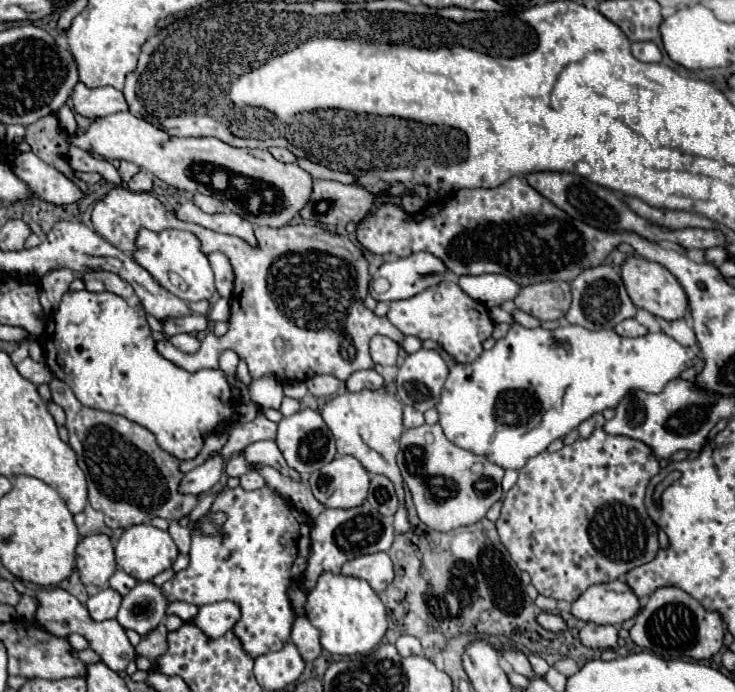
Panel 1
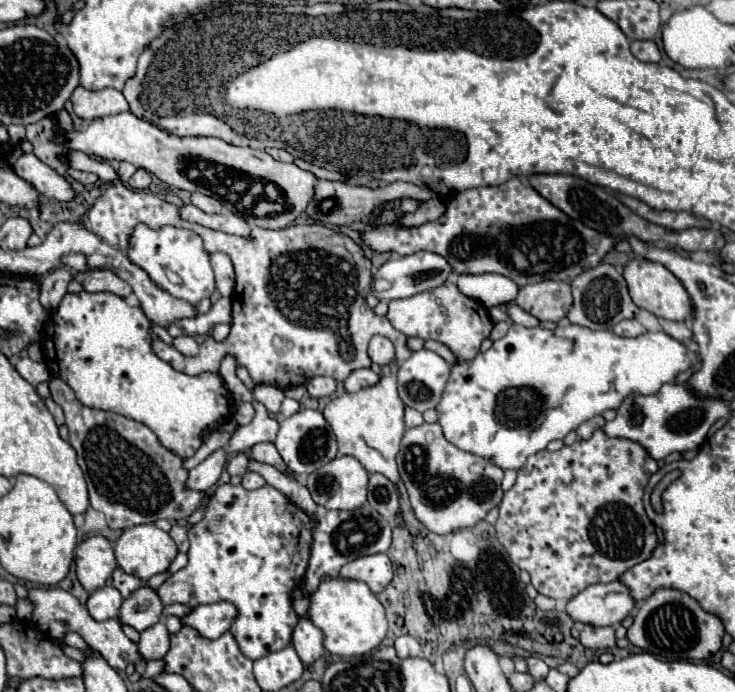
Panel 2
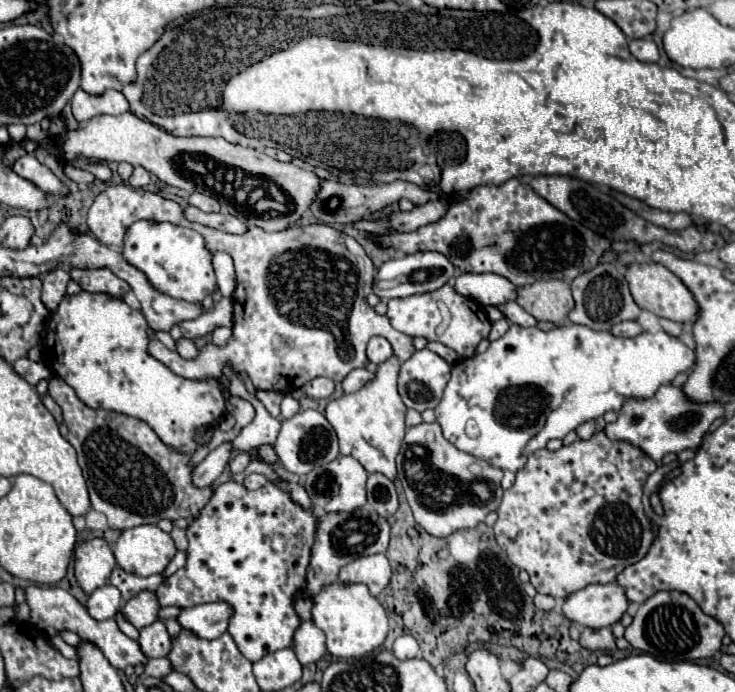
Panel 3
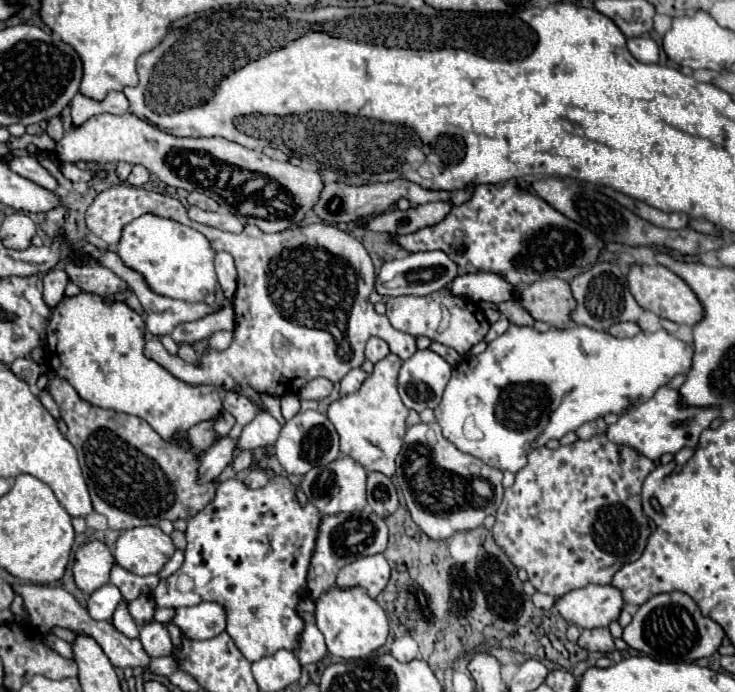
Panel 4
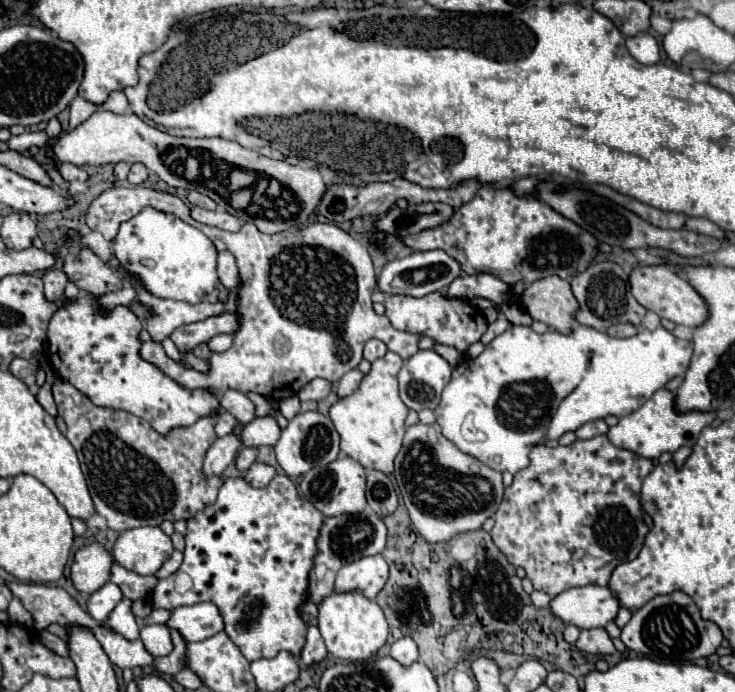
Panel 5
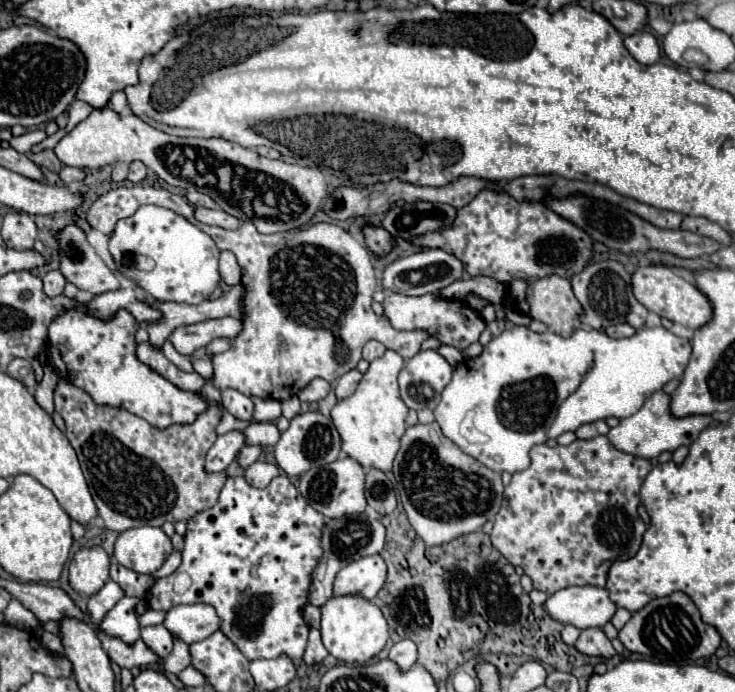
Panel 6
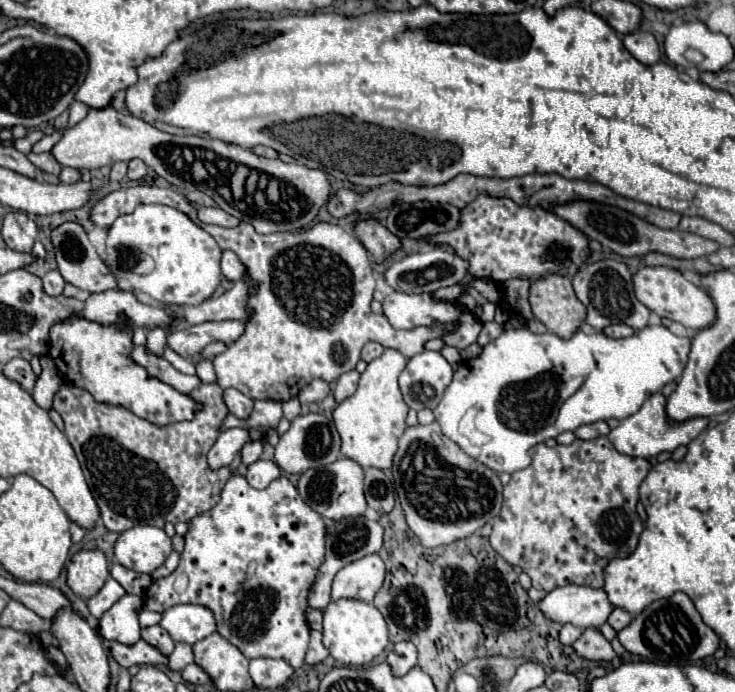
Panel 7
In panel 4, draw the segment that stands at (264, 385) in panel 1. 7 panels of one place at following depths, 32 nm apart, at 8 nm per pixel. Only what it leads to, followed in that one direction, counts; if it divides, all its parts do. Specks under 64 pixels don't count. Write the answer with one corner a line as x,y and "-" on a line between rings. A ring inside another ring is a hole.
260,394
260,396
262,396
262,400
266,400
268,412
270,412
280,424
284,424
284,418
282,418
282,414
280,414
280,398
278,398
278,396
270,396
270,394

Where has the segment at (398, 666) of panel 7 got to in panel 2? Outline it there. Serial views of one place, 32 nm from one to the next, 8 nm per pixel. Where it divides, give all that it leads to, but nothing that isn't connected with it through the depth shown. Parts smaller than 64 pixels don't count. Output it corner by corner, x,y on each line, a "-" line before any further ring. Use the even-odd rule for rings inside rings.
400,636
400,638
396,638
394,648
396,648
396,654
398,654
400,658
422,656
422,648
420,648
418,640
416,640
416,638
412,638
412,636

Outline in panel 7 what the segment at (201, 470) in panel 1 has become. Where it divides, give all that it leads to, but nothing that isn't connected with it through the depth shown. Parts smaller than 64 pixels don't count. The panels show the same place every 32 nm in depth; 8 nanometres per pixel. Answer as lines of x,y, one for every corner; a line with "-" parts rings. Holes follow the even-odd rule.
230,428
222,432
216,440
216,444
208,452
208,464
212,470
218,470
234,460
234,456
240,452
240,448
250,440
248,428

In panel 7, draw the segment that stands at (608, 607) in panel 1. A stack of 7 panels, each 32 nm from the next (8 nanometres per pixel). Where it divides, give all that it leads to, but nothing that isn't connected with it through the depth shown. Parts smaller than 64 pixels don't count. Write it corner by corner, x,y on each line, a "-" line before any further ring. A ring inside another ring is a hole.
574,584
554,588
536,606
546,618
558,624
574,624
582,630
598,628
612,612
612,604
602,590

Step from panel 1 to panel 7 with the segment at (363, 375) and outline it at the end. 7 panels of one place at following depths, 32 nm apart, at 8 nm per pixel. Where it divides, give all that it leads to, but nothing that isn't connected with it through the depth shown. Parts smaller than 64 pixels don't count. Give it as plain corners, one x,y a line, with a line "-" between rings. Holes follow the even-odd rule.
350,370
350,372
344,372
336,386
334,386
334,398
336,398
336,404
340,404
342,400
346,400
348,396
352,396
356,392
356,384
358,384
358,372
356,370

